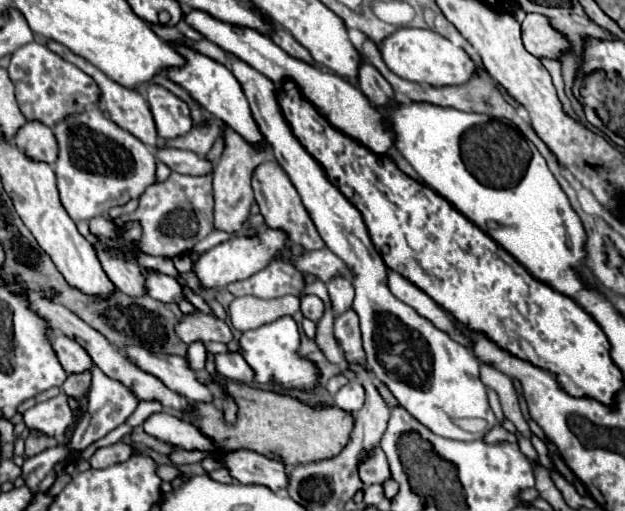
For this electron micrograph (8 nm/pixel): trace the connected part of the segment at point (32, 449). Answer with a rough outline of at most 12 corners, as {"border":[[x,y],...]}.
{"border":[[29,436],[25,442],[27,456],[35,456],[57,444],[55,438]]}

